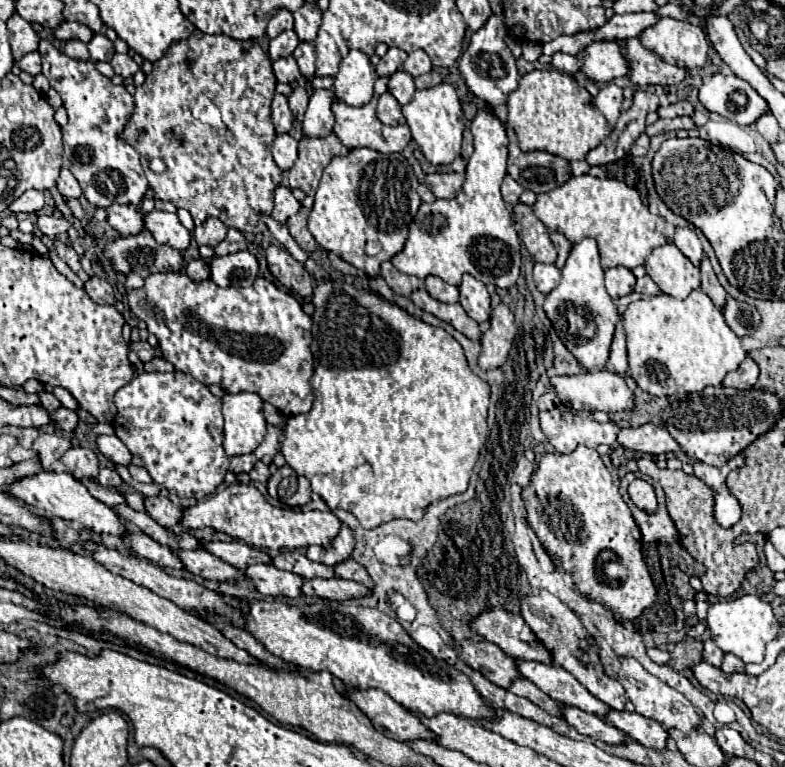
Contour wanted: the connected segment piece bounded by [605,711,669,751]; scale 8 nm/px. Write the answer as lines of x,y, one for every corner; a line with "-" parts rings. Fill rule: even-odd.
611,711
605,719
607,723
611,723
613,727
621,729
627,737
631,737
633,741
645,745
645,747
653,747
659,749
667,745
669,733
665,727
661,727
661,723
653,721
653,719
645,719
639,713
629,713
629,711

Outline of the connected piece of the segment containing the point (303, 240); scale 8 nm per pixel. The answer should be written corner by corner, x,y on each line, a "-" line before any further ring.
301,207
297,215
293,215
289,221
287,221
287,227
289,227
289,233
291,237
299,243
299,247
305,251
305,253
313,253
317,249
317,241
313,239
313,235
309,233
307,229
307,217
309,217
309,209

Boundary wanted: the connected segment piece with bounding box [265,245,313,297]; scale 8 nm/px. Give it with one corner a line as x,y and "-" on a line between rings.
269,245
265,249
267,265
271,275
289,291
297,293
299,297
309,297
313,291
313,277
305,271
303,263
293,259
287,249
277,245

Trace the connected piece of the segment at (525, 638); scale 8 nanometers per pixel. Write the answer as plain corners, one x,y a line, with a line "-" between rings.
491,609
475,617
471,627
487,641
499,645
513,659
553,663
551,653
519,615
513,615
505,609

